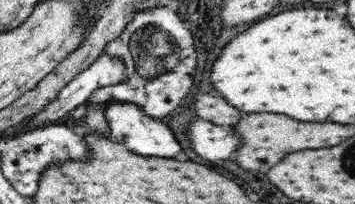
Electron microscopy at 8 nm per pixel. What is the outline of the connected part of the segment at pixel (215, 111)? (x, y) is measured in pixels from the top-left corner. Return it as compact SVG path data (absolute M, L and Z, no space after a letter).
M196 95L192 103L194 112L200 120L210 121L214 125L236 125L244 113L228 105L222 97L210 97L210 95Z

